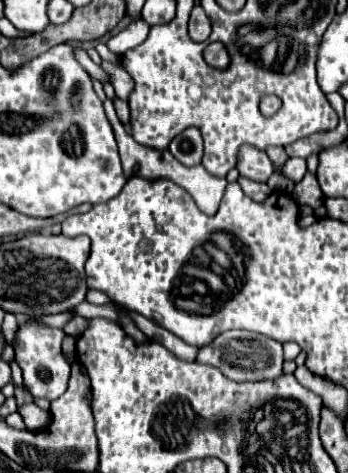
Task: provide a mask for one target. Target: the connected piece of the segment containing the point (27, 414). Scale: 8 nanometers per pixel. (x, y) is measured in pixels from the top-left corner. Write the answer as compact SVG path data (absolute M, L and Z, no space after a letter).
M32 402L18 406L18 412L20 412L20 416L22 416L22 420L24 420L24 424L26 424L28 430L40 430L40 428L44 428L44 426L48 424L48 420L50 420L50 414L48 414L46 410L38 408L38 406L32 404Z

